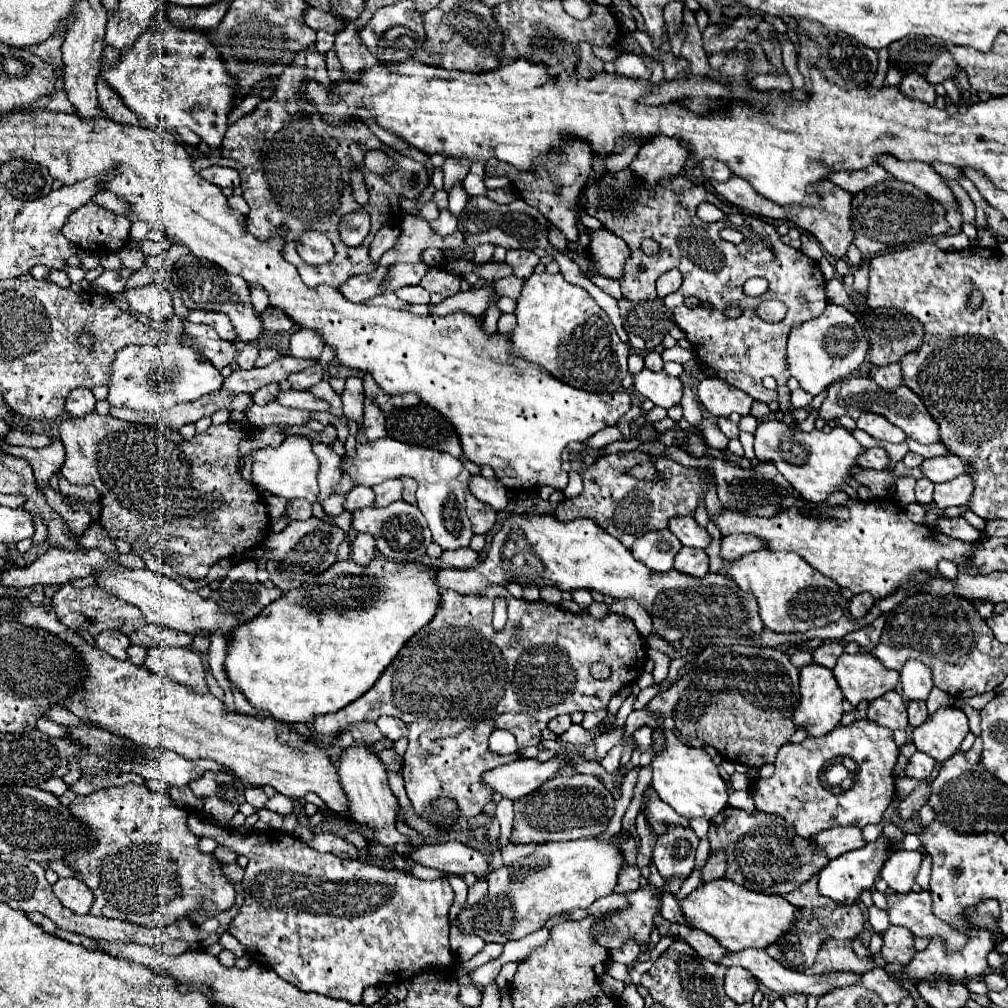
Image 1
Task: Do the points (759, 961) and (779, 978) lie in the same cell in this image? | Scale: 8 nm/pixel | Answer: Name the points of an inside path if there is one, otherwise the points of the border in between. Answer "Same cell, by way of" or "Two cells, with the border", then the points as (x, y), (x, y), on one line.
Same cell, by way of (780, 977)

